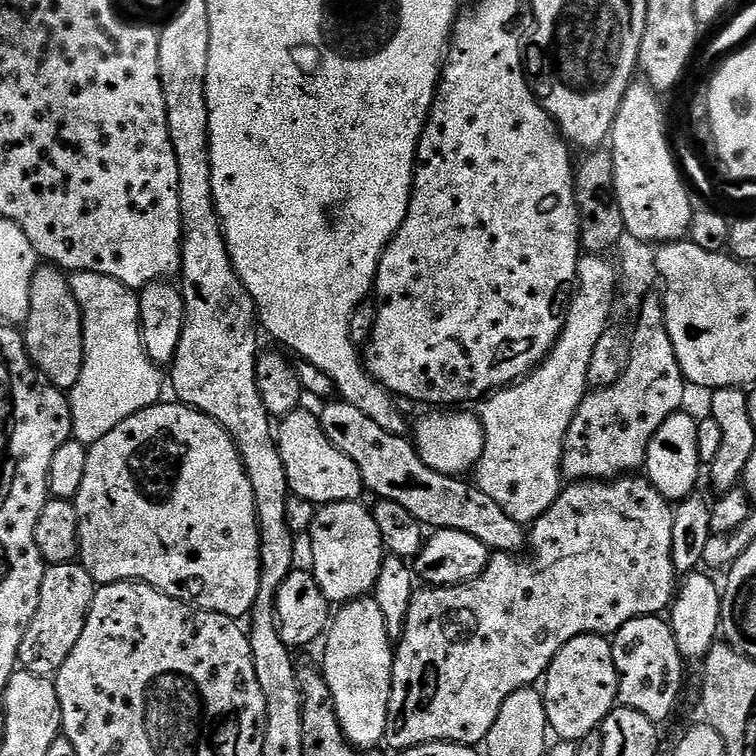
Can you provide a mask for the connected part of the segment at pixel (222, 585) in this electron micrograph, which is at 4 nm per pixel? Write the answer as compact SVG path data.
M161 402L126 418L106 438L91 445L86 458L86 474L82 477L82 486L74 501L78 514L78 534L80 535L79 563L94 578L97 585L117 584L123 580L135 580L157 588L170 598L191 604L207 612L217 612L233 618L247 617L252 611L260 589L260 527L256 521L256 503L254 490L250 490L250 478L242 466L242 458L230 438L230 434L214 418L202 414L197 408L190 408L179 402Z

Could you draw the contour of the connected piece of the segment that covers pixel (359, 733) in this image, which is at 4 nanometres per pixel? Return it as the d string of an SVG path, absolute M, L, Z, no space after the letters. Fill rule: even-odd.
M361 598L339 605L331 617L323 644L322 675L342 734L358 749L381 747L390 706L394 640L388 636L378 602L373 598Z

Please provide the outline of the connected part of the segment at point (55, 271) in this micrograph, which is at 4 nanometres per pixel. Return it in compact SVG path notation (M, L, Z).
M55 266L37 267L28 282L28 316L22 335L32 364L60 391L71 391L78 382L84 361L84 330L69 277Z

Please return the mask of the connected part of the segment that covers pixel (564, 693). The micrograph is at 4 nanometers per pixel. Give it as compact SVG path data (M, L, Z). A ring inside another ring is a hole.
M585 634L566 642L550 662L542 681L549 729L564 740L579 742L597 731L617 707L620 679L614 666L612 642L607 636Z

